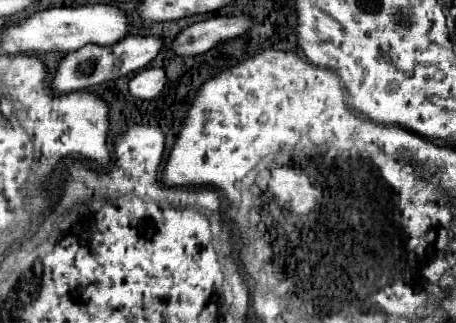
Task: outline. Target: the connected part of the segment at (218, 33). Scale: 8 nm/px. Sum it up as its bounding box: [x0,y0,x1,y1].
[174,16,254,56]

